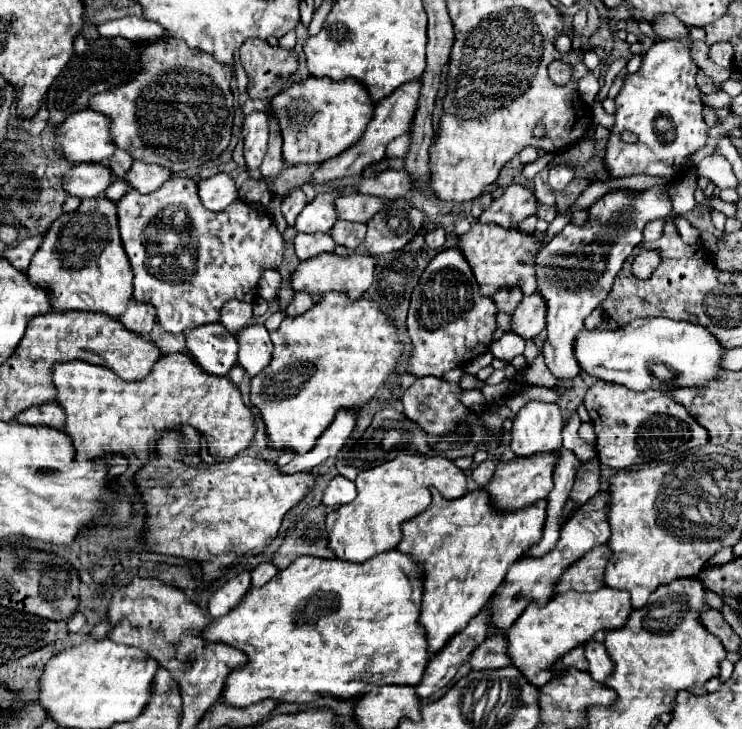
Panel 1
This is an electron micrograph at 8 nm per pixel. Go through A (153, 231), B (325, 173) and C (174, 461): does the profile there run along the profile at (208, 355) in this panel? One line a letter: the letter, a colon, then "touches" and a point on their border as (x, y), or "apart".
A: touches (201, 325)
B: apart
C: apart

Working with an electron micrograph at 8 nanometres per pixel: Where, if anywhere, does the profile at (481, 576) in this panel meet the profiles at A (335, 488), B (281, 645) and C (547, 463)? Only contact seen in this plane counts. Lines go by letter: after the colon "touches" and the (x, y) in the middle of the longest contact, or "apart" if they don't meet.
A: apart
B: touches (421, 598)
C: touches (508, 509)

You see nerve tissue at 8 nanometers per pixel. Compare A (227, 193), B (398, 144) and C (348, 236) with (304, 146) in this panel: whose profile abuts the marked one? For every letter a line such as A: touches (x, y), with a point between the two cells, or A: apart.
A: apart
B: apart
C: apart

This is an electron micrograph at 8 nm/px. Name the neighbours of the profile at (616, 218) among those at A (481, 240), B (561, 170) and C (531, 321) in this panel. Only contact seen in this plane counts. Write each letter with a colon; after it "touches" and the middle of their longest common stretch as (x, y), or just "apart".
A: touches (535, 268)
B: apart
C: touches (546, 307)

